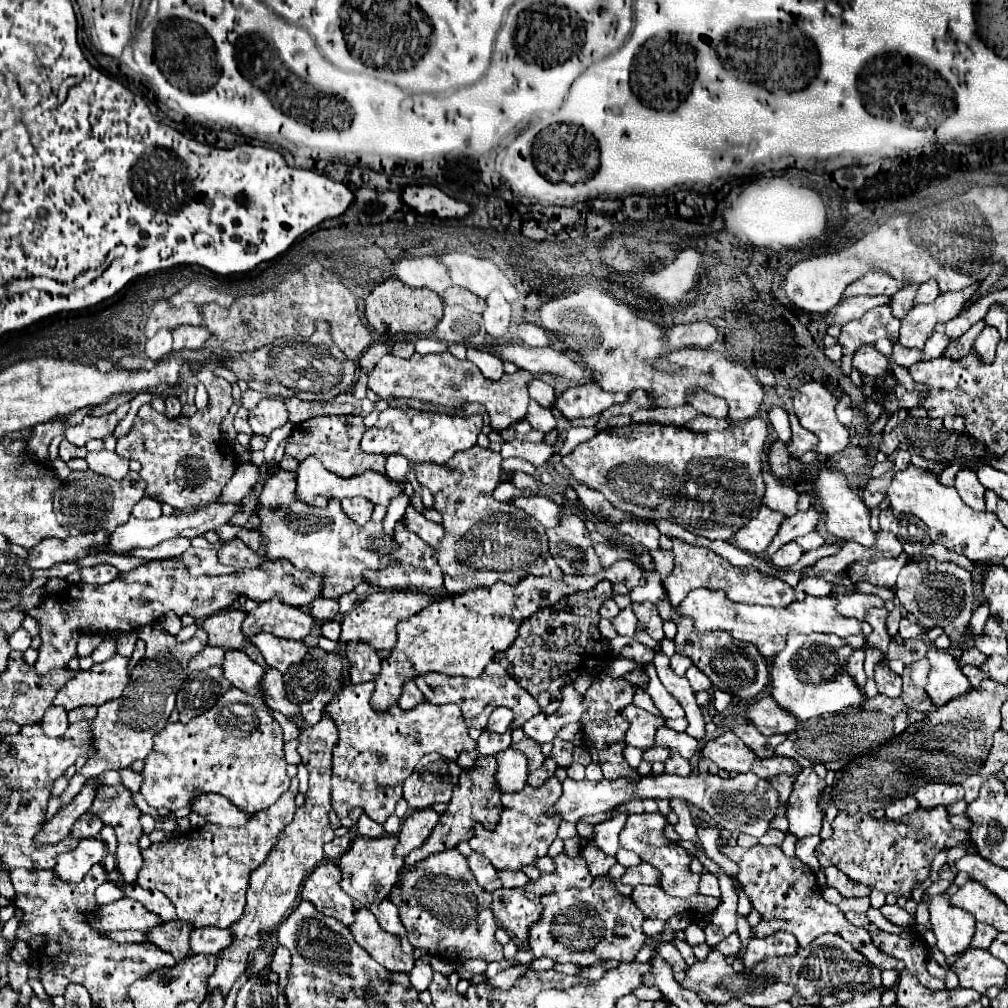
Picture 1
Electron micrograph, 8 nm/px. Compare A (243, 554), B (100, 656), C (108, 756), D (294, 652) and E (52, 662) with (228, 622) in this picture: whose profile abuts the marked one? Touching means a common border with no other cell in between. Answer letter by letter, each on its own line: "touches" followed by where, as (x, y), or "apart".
A: apart
B: apart
C: touches (205, 632)
D: touches (258, 652)
E: touches (215, 613)

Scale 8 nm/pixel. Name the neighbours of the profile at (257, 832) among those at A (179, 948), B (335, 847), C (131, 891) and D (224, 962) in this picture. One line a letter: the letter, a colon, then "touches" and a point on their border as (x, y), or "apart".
A: touches (186, 922)
B: apart
C: touches (163, 894)
D: touches (258, 866)

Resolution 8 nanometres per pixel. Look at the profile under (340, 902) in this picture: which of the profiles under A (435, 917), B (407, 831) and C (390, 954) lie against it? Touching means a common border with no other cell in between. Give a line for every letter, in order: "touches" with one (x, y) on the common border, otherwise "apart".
A: apart
B: apart
C: touches (354, 916)

